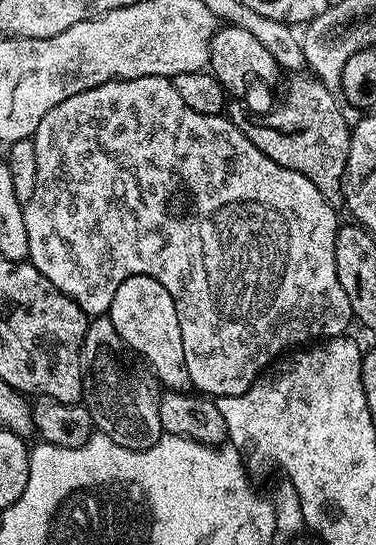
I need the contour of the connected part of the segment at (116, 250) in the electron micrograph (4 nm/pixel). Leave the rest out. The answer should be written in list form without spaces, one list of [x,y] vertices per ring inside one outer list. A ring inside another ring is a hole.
[[[171,78],[109,81],[82,91],[80,95],[72,95],[40,119],[40,127],[36,127],[32,140],[36,147],[36,191],[22,210],[24,227],[28,231],[30,264],[44,275],[44,279],[48,279],[48,283],[52,283],[52,287],[72,298],[87,315],[109,314],[116,287],[132,275],[148,275],[159,281],[174,300],[184,373],[199,394],[211,399],[244,395],[244,391],[248,391],[252,382],[262,376],[279,355],[305,346],[311,339],[341,337],[352,325],[348,295],[344,295],[344,287],[340,287],[340,279],[336,279],[334,252],[340,218],[334,214],[337,213],[335,206],[329,205],[324,195],[316,191],[312,179],[300,175],[300,171],[272,163],[264,151],[260,151],[230,122],[229,116],[200,115],[200,111],[192,111],[192,107],[180,99]]]

